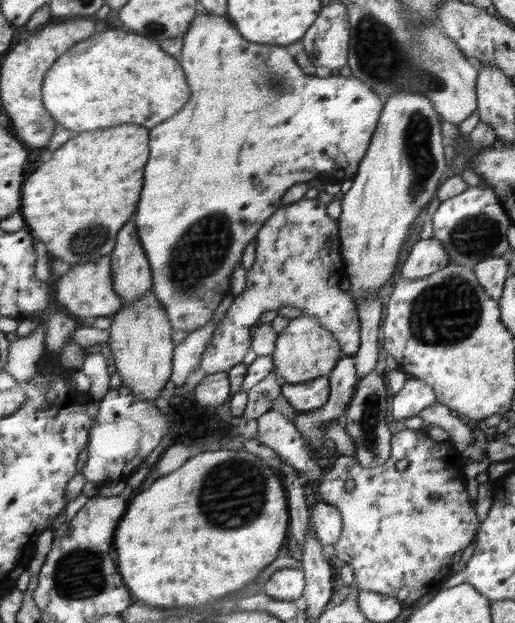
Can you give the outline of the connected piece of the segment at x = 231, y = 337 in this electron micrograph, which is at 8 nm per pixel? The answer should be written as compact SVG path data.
M319 198L300 199L290 205L284 205L262 227L257 234L256 257L253 267L247 271L247 282L242 294L234 297L226 315L219 320L217 330L211 334L211 341L203 352L200 360L200 368L206 375L219 372L227 372L242 364L243 357L249 352L251 336L249 328L259 320L263 312L277 310L284 306L300 308L303 314L319 319L319 322L334 334L335 340L339 343L341 351L345 355L355 356L359 347L359 318L355 310L355 302L352 293L343 292L339 288L339 282L345 274L343 270L342 244L339 235L338 222L333 222L327 214L327 203Z

